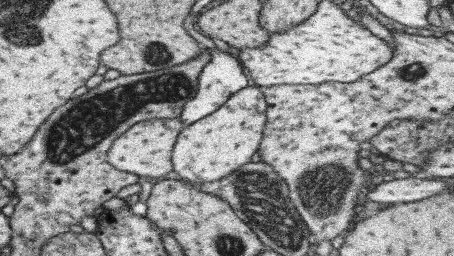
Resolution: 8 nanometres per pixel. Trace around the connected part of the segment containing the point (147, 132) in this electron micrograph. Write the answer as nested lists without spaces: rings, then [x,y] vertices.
[[[155,119],[135,123],[128,131],[119,135],[107,149],[105,160],[121,172],[135,175],[139,178],[163,179],[173,176],[170,155],[177,135],[184,129],[180,119]]]

